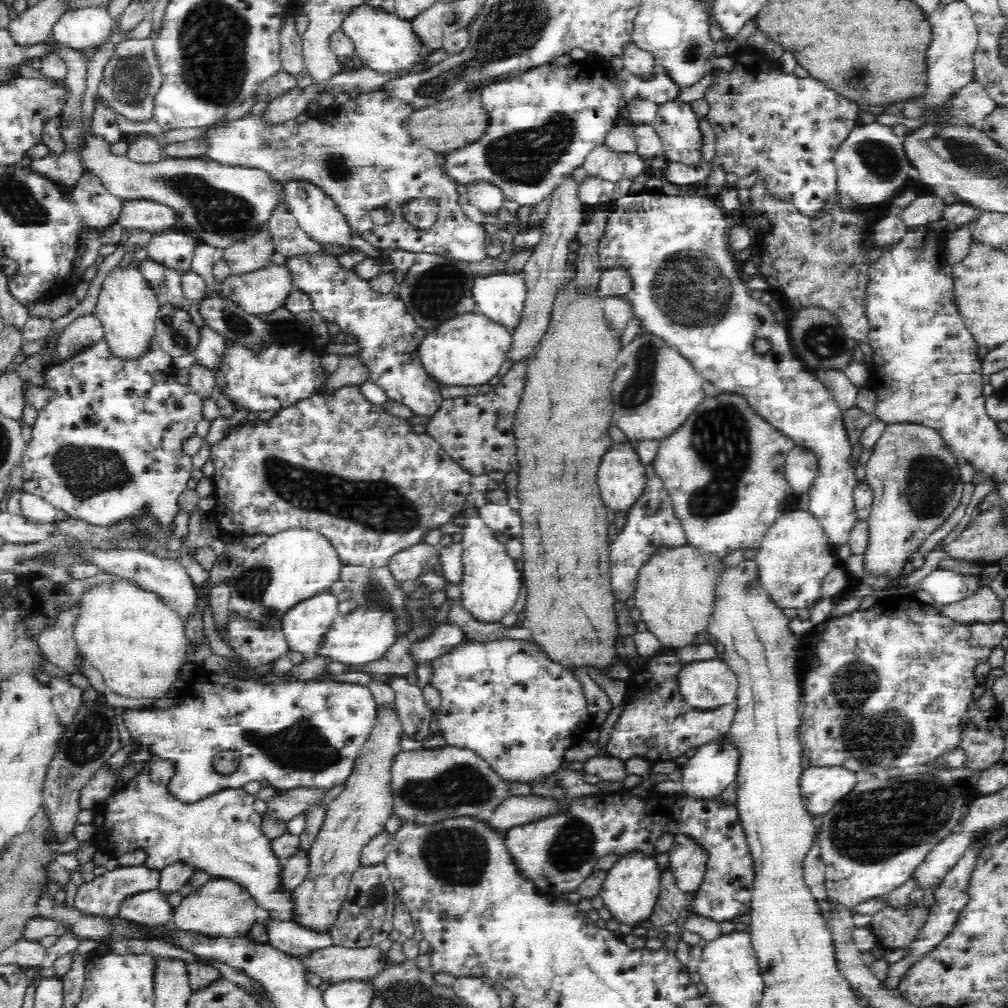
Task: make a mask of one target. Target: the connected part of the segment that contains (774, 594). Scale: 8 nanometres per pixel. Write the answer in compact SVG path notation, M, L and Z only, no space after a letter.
M809 508L791 509L776 517L754 558L762 591L774 607L810 610L819 602L824 578L840 565L827 540L823 526Z

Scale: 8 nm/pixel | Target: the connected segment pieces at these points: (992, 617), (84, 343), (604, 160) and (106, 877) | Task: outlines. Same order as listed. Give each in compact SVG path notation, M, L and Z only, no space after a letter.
M991 586L980 587L965 600L952 605L944 605L943 611L964 624L974 622L1004 623L1005 600L994 592Z
M94 312L80 316L73 320L60 336L60 344L53 354L53 359L71 357L73 353L93 345L102 340L106 334L102 319L99 319Z
M605 145L588 154L584 170L589 178L616 184L621 180L634 179L646 174L647 161L638 154L616 154Z
M119 866L115 870L95 877L90 882L84 882L78 888L75 896L74 909L81 916L91 916L92 918L111 919L115 916L118 903L128 895L139 892L156 890L159 885L160 873L151 870L148 866Z

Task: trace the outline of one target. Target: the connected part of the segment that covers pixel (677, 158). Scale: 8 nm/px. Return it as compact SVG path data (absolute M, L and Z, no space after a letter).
M666 100L657 105L653 128L662 140L667 163L696 164L700 160L698 146L702 142L699 122L692 106L684 100Z

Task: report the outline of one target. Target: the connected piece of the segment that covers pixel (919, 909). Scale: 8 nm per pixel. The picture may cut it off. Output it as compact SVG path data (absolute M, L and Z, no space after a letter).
M924 897L920 900L908 898L902 906L894 906L884 899L880 910L871 914L872 922L868 926L875 938L874 947L886 952L898 948L910 949L928 922L930 908Z

